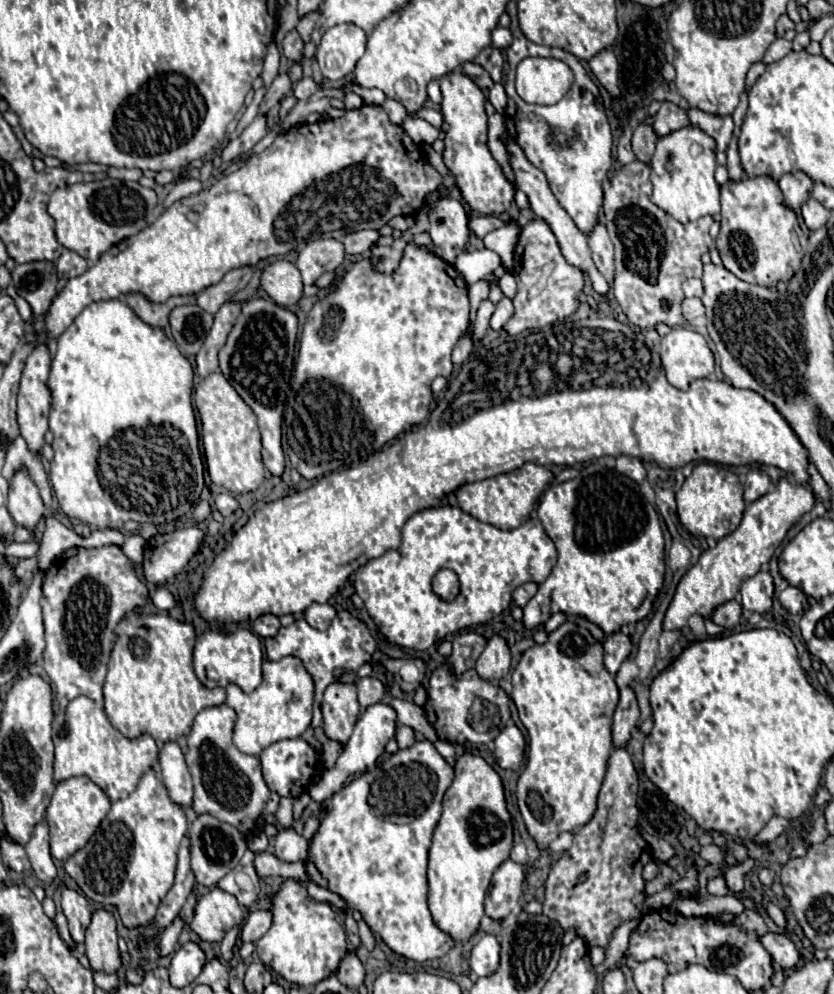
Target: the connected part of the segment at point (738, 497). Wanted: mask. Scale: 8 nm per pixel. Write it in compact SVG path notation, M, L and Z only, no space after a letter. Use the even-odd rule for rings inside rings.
M698 464L692 474L684 480L680 492L676 494L678 516L682 526L694 536L706 538L724 538L734 532L744 514L744 498L742 498L740 480L726 468L716 464Z

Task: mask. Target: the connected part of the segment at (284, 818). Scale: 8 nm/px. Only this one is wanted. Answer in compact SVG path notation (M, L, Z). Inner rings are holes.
M282 798L280 800L280 806L276 810L276 820L278 820L278 826L292 826L294 818L292 818L292 798Z

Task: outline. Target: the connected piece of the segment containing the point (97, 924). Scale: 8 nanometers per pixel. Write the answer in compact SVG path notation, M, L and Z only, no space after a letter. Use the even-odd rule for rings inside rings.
M96 910L86 932L86 956L90 960L92 972L116 974L122 968L120 950L118 950L116 920L106 910Z

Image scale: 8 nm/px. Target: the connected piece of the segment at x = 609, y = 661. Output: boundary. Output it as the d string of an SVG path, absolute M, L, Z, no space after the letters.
M616 632L608 636L608 640L604 642L604 666L612 676L616 676L620 664L630 656L630 650L632 642L626 634Z

